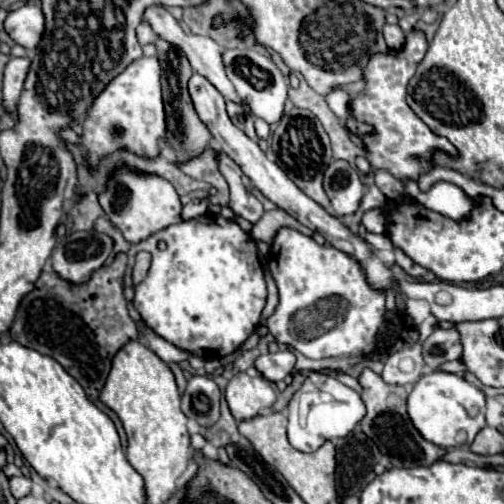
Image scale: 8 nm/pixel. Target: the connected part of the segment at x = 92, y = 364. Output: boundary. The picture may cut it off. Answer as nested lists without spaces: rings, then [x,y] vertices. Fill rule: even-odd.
[[[120,252],[116,254],[116,258],[112,260],[110,266],[102,266],[98,270],[94,270],[88,278],[88,282],[82,284],[72,284],[64,278],[60,278],[54,270],[44,270],[40,274],[40,278],[34,284],[34,290],[28,292],[14,316],[14,322],[10,326],[10,336],[12,340],[30,346],[50,358],[54,358],[56,362],[60,362],[64,366],[64,370],[76,378],[76,382],[84,388],[88,400],[96,402],[100,390],[104,388],[106,376],[110,372],[112,366],[112,358],[114,354],[126,346],[132,338],[140,340],[140,330],[134,324],[134,320],[128,316],[128,308],[126,308],[126,298],[122,294],[122,278],[124,278],[124,270],[126,270],[126,254]]]

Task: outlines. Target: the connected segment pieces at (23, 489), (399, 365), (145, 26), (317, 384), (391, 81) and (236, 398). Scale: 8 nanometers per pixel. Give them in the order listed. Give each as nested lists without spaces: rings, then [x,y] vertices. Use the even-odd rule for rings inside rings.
[[[20,476],[20,478],[10,478],[10,492],[14,494],[14,498],[24,498],[32,488],[32,480]]]
[[[416,344],[390,354],[388,360],[384,362],[382,378],[390,384],[410,386],[410,384],[416,384],[424,372],[426,372],[426,366],[422,360],[422,346]]]
[[[142,22],[138,28],[136,28],[136,36],[138,36],[138,42],[144,46],[144,44],[154,44],[156,42],[156,34],[154,34],[154,30],[150,28],[150,24],[148,22]]]
[[[310,372],[288,404],[288,440],[300,452],[314,452],[324,444],[324,440],[348,436],[354,430],[354,426],[364,418],[364,414],[366,406],[362,406],[362,398],[356,390],[344,386],[334,376]],[[302,396],[316,398],[310,398],[312,402],[306,402],[306,398],[302,400]]]
[[[408,32],[406,34],[406,46],[398,52],[390,50],[386,54],[376,54],[370,58],[364,78],[368,82],[366,90],[352,100],[352,114],[354,118],[372,124],[374,134],[366,134],[366,158],[372,168],[384,168],[400,182],[406,180],[418,180],[418,176],[432,166],[426,162],[426,154],[434,148],[442,148],[450,154],[454,154],[454,148],[446,138],[438,138],[432,134],[432,130],[406,106],[406,84],[412,78],[418,62],[422,60],[422,54],[426,54],[426,38],[422,32]]]
[[[246,372],[236,374],[228,382],[224,396],[232,416],[238,422],[254,418],[260,410],[270,408],[276,402],[276,392],[272,390],[272,384],[258,376],[252,378]]]

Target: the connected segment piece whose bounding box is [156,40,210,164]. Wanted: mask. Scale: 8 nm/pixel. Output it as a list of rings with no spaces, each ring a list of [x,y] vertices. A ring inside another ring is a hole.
[[[158,40],[158,58],[162,64],[162,98],[164,98],[164,112],[166,112],[166,142],[176,152],[176,164],[186,164],[188,160],[200,156],[210,144],[210,130],[202,124],[198,114],[194,114],[194,106],[190,102],[190,94],[186,90],[186,82],[192,76],[190,64],[182,50],[170,46],[168,42]]]

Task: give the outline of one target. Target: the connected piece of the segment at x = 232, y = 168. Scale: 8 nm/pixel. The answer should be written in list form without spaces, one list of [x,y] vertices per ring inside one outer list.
[[[218,154],[218,160],[220,160],[220,172],[224,174],[224,178],[228,180],[228,186],[230,186],[230,200],[226,206],[236,216],[242,216],[252,224],[258,222],[260,216],[264,214],[264,208],[262,208],[260,200],[252,194],[250,178],[246,178],[246,174],[242,174],[240,166],[232,158],[226,158],[226,154]]]

